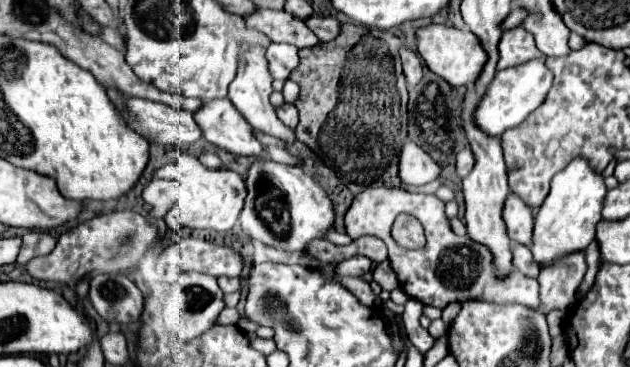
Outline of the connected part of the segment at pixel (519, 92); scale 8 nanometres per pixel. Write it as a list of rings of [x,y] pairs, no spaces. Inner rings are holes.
[[[535,58],[515,68],[499,70],[491,86],[487,88],[487,94],[483,96],[483,102],[479,102],[477,106],[475,112],[477,126],[491,136],[499,136],[505,130],[519,126],[531,112],[535,112],[543,104],[551,84],[553,84],[553,72],[547,68],[545,58]]]

